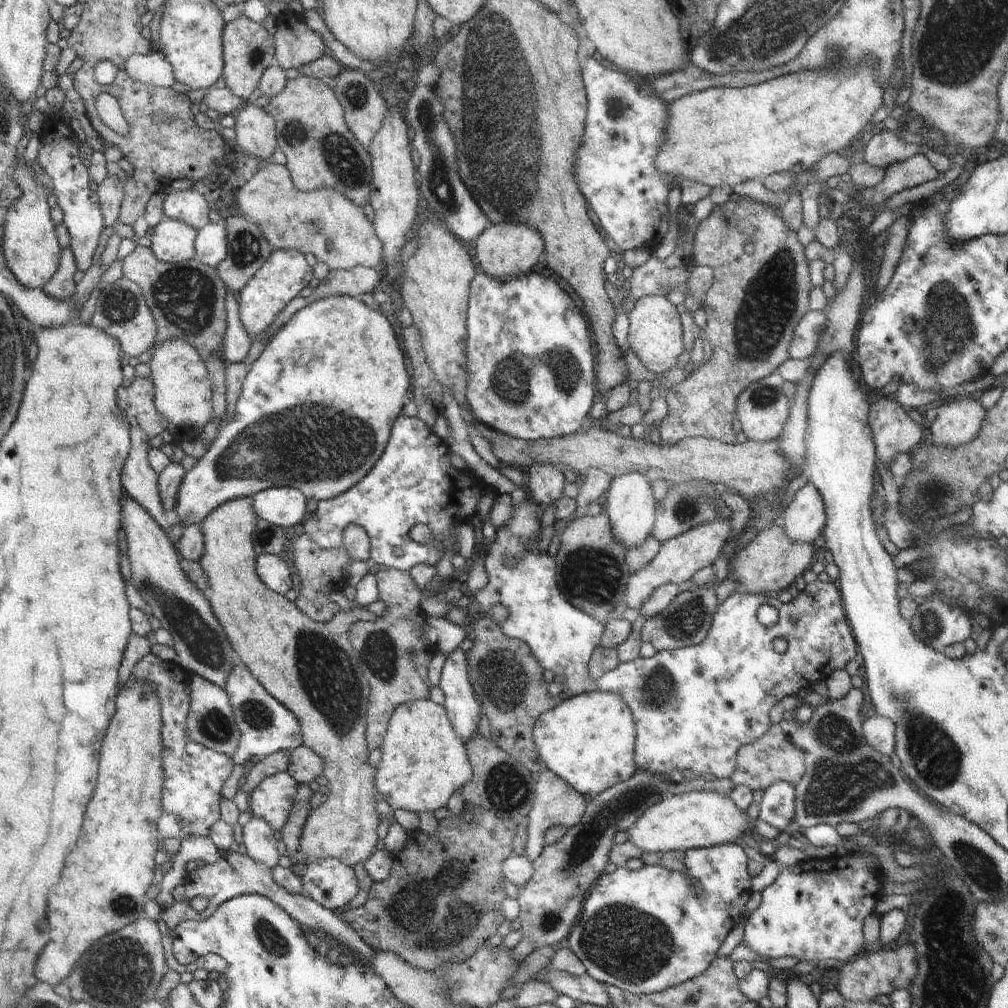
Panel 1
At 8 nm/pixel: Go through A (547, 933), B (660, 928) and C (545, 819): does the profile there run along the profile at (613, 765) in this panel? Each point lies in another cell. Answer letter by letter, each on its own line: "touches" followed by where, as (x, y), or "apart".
A: touches (615, 784)
B: apart
C: touches (565, 781)

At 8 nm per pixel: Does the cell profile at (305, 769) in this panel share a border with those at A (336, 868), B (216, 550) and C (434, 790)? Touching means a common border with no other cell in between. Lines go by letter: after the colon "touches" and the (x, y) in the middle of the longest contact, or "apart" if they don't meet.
A: apart
B: touches (318, 754)
C: apart

